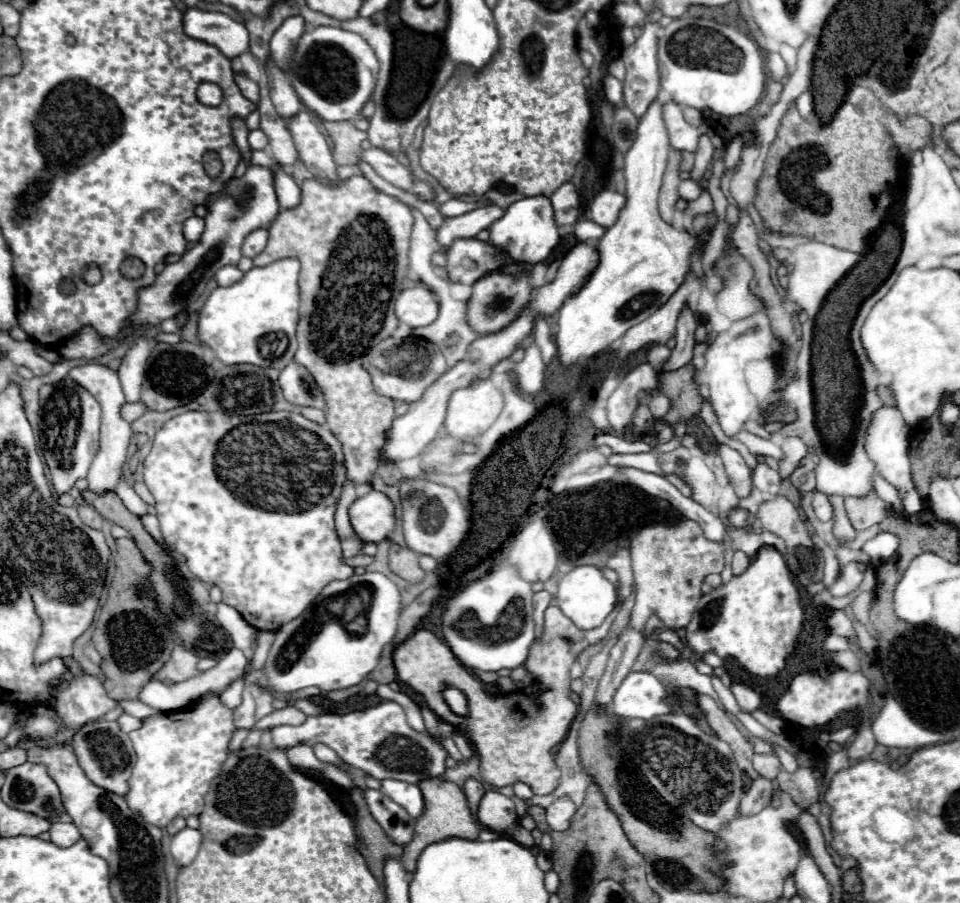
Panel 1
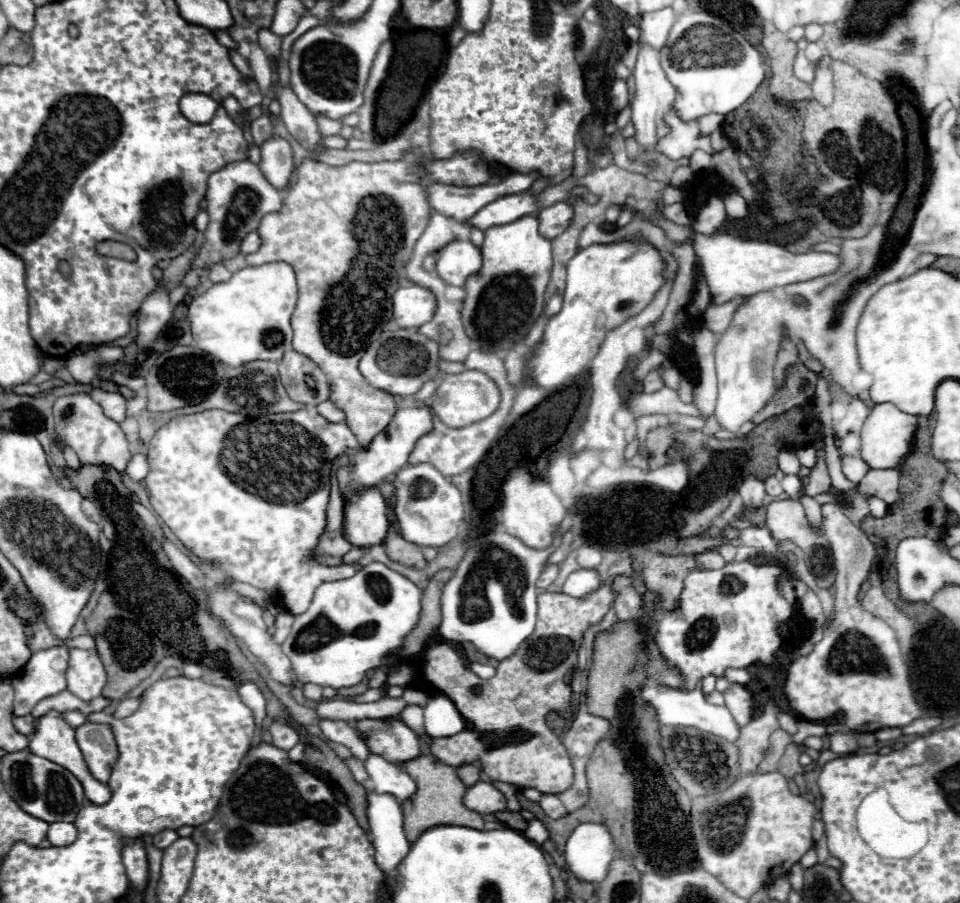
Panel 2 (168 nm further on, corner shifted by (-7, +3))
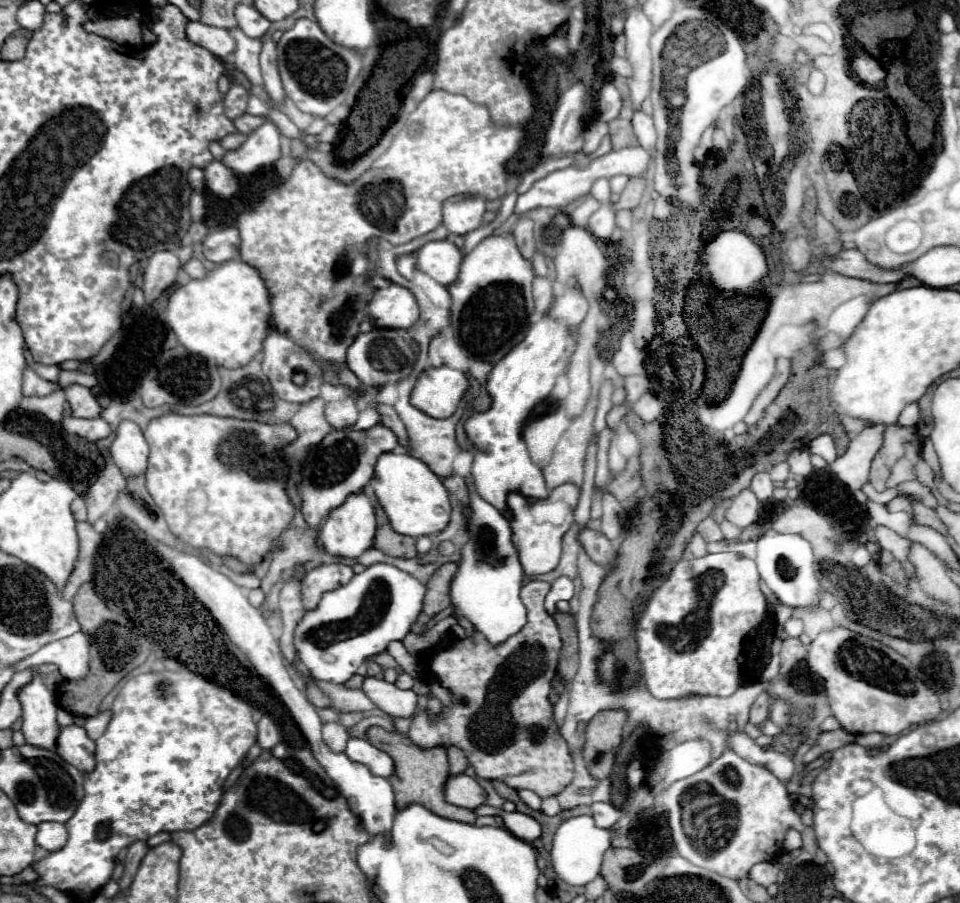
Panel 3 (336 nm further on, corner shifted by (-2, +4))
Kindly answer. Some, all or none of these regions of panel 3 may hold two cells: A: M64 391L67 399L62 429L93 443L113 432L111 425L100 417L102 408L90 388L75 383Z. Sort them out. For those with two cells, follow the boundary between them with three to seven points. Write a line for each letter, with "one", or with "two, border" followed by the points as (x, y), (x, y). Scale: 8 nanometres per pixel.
A: two, border (66, 403), (68, 404), (69, 412), (76, 417), (99, 417)

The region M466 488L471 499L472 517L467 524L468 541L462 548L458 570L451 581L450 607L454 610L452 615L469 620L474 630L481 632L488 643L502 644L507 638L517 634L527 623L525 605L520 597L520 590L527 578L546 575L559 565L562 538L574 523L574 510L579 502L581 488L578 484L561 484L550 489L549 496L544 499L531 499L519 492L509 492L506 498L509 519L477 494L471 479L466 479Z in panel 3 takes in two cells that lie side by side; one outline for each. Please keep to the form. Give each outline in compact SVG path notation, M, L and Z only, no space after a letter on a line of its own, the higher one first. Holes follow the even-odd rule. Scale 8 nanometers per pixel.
M466 479L466 488L471 499L472 517L467 524L468 541L462 548L458 570L451 581L450 607L454 610L452 615L469 620L488 643L502 644L527 623L525 605L520 597L527 577L512 540L508 519L477 494L471 479Z
M565 483L550 489L549 496L544 499L531 499L519 492L509 492L507 495L512 540L518 549L519 560L527 578L546 575L559 565L562 538L574 523L574 510L580 494L581 488L578 484Z

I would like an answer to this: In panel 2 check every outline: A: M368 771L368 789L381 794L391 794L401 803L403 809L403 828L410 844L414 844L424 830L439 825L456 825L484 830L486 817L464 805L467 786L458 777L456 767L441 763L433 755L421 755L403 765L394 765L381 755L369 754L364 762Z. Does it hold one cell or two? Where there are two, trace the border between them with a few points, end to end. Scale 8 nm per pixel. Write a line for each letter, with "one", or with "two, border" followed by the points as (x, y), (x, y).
A: two, border (401, 765), (416, 785), (415, 792), (401, 804)

